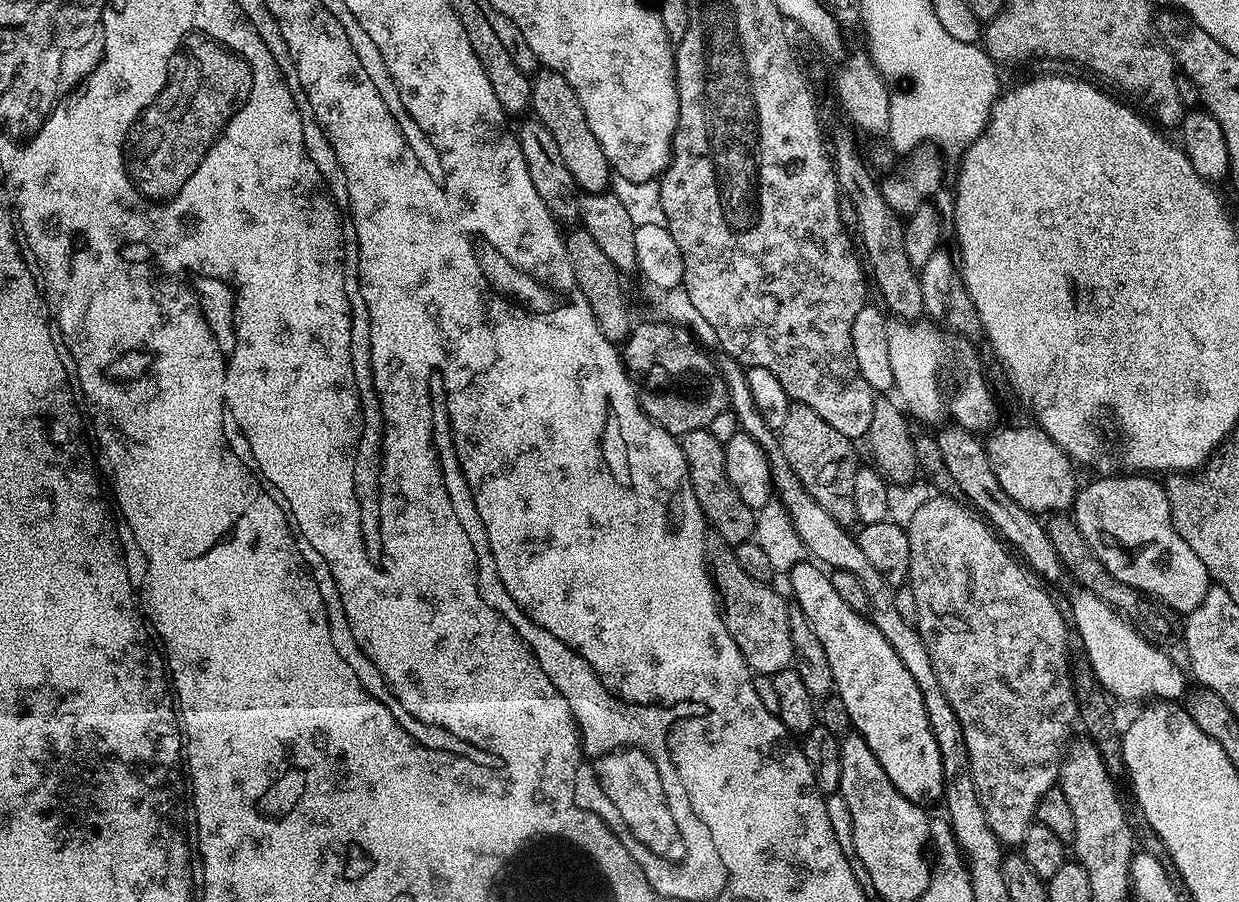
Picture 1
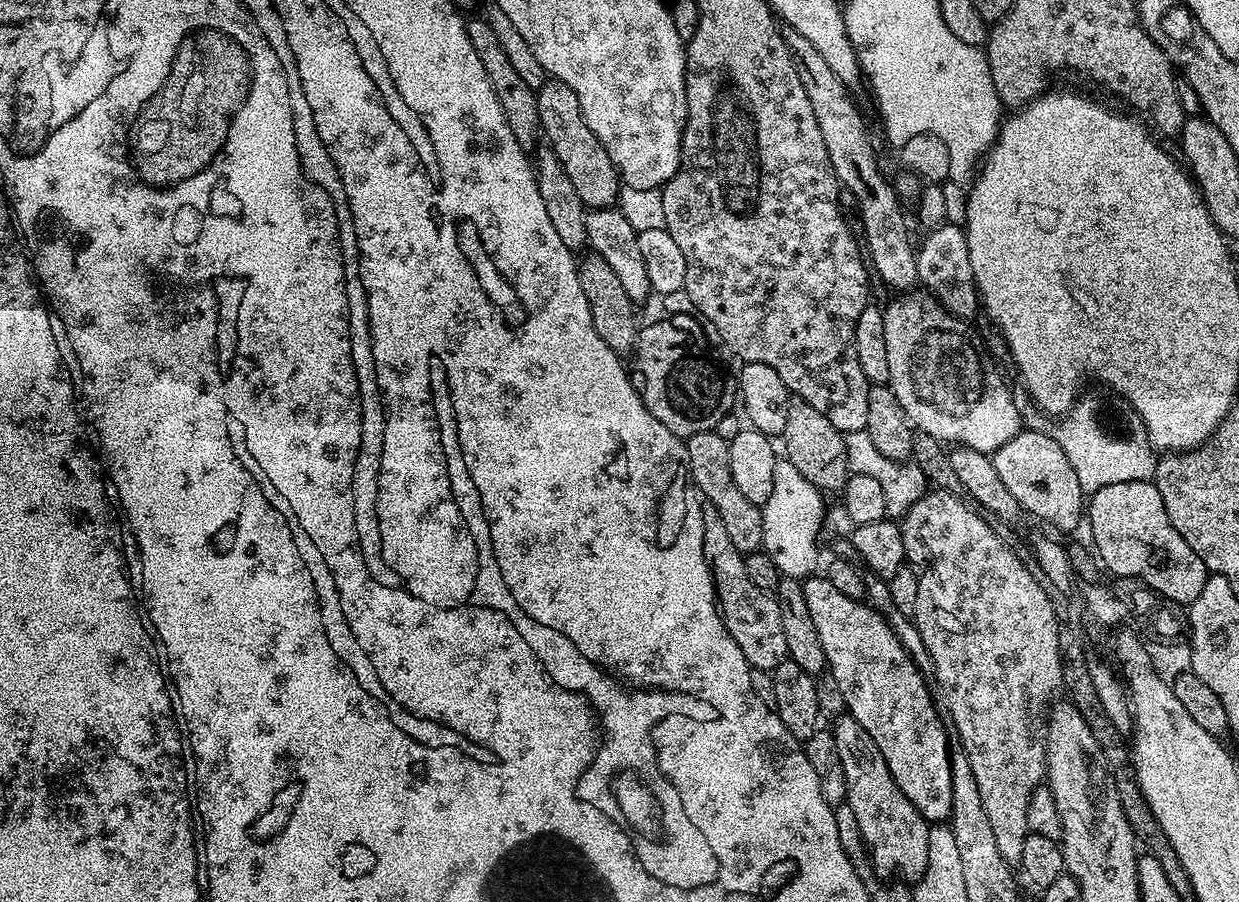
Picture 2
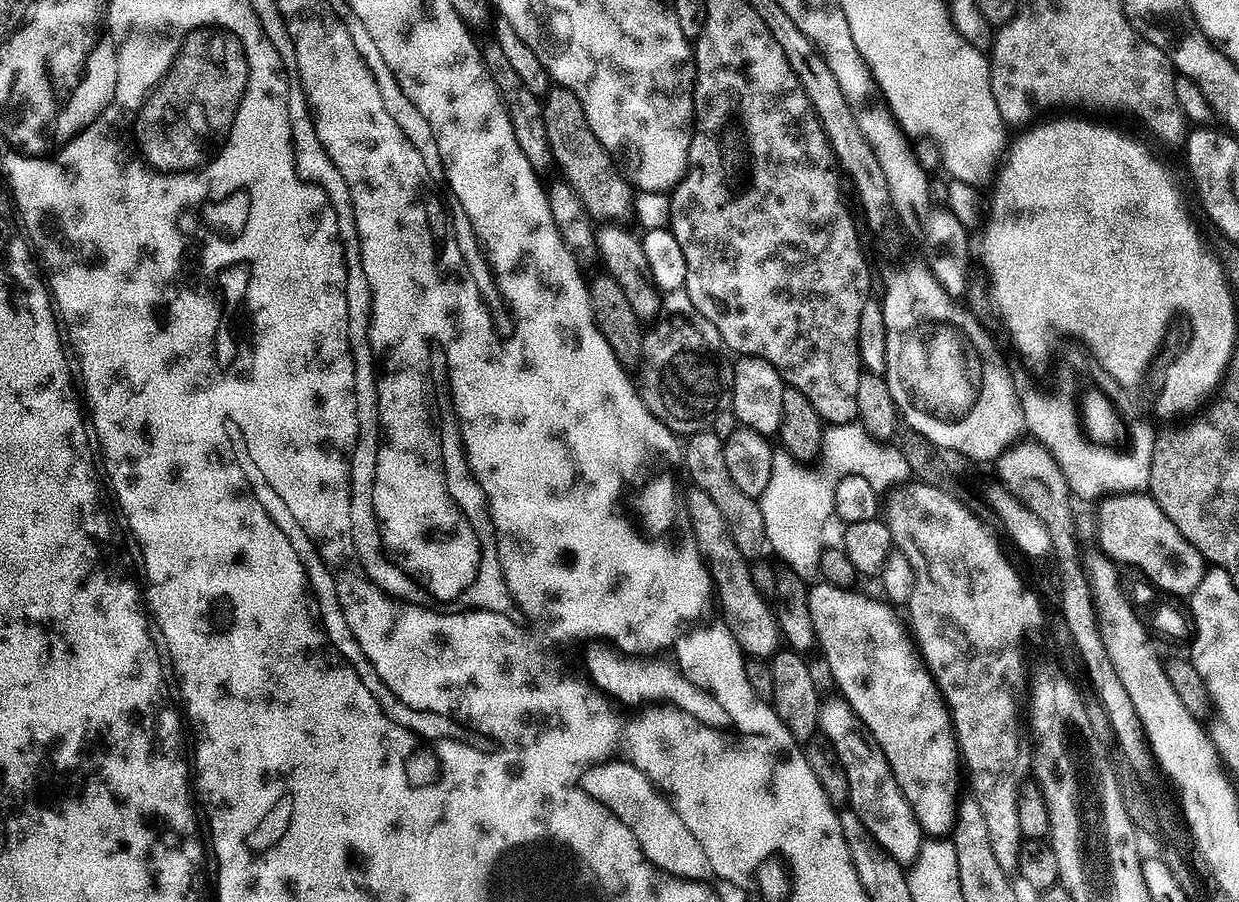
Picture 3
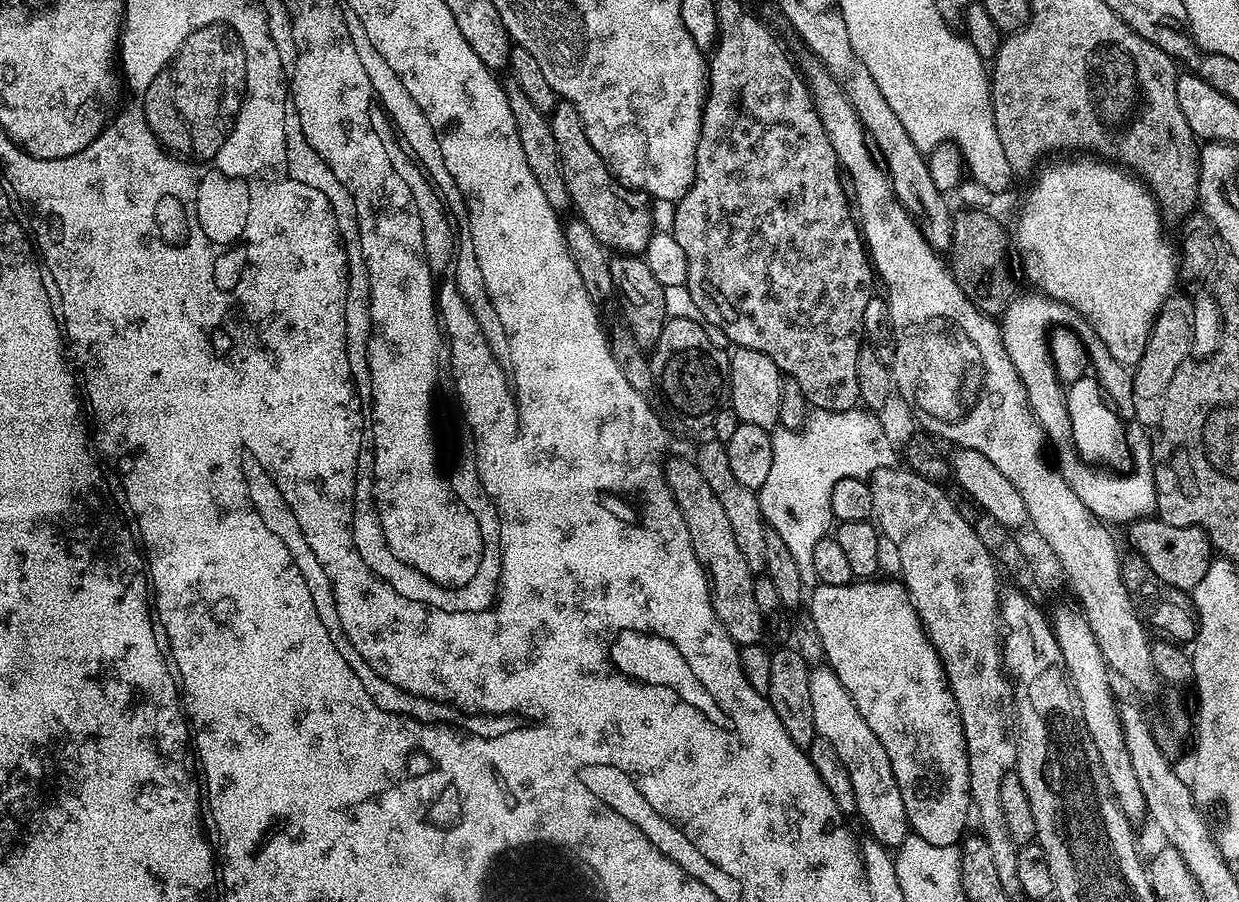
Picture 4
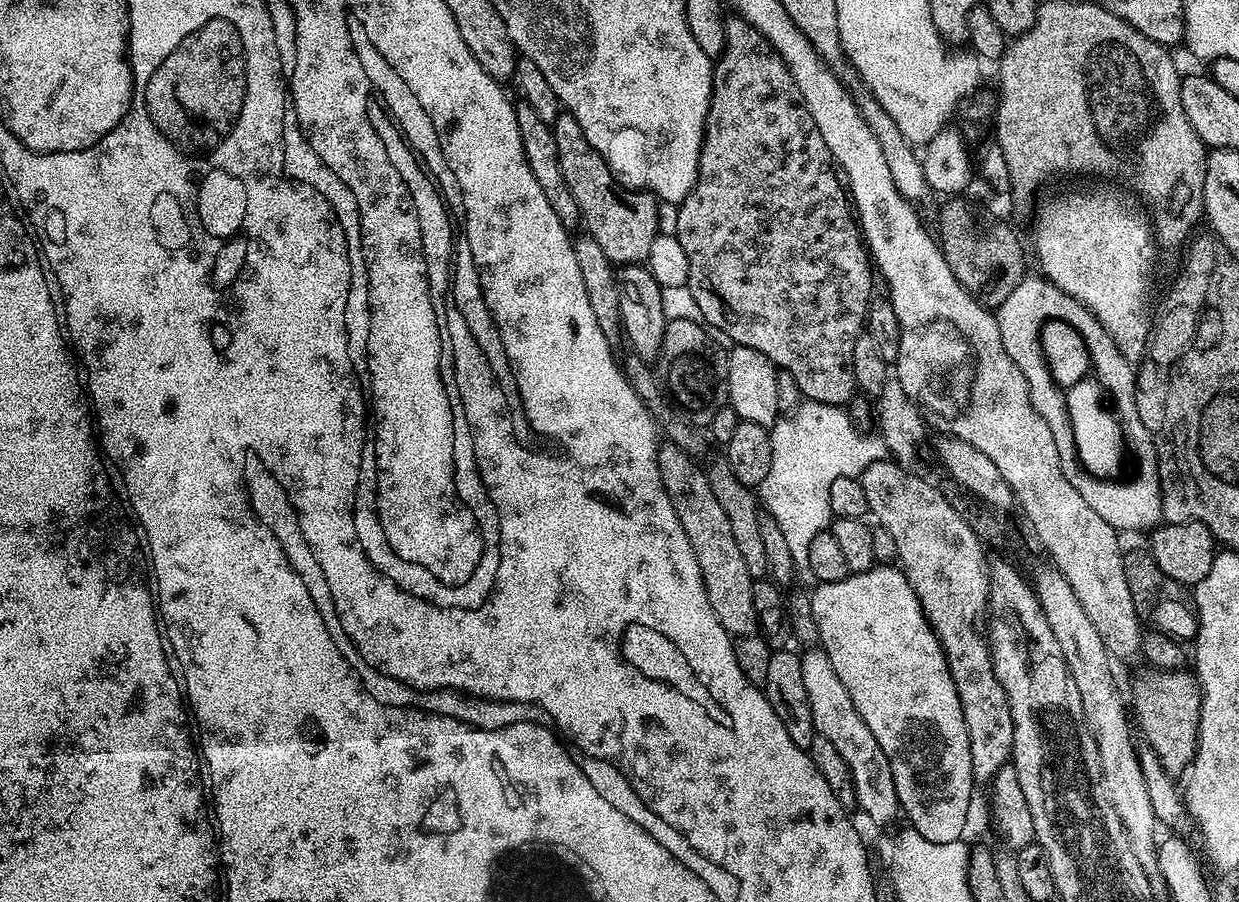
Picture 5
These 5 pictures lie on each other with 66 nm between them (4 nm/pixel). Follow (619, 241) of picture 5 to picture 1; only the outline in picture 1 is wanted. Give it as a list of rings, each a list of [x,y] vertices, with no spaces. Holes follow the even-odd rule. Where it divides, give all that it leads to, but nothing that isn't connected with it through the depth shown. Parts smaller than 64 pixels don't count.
[[[541,67],[531,77],[532,106],[535,119],[554,134],[558,141],[558,150],[566,161],[566,170],[574,174],[574,182],[581,193],[602,192],[609,187],[610,169],[606,154],[602,154],[602,146],[598,146],[598,138],[594,138],[594,130],[586,122],[586,110],[582,110],[582,102],[578,102],[578,94],[574,94],[574,86],[562,78],[554,70]]]

